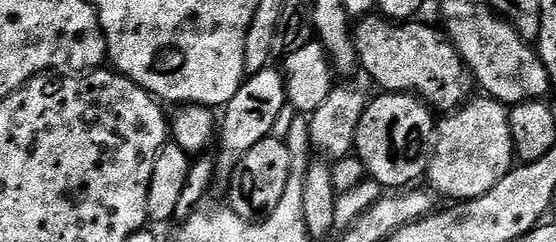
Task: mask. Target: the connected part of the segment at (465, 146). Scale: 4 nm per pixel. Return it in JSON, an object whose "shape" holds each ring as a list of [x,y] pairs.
{"shape":[[[491,98],[476,99],[469,99],[464,107],[445,115],[436,126],[426,180],[432,183],[431,191],[437,197],[445,196],[448,202],[473,200],[486,194],[514,167],[509,109]]]}

